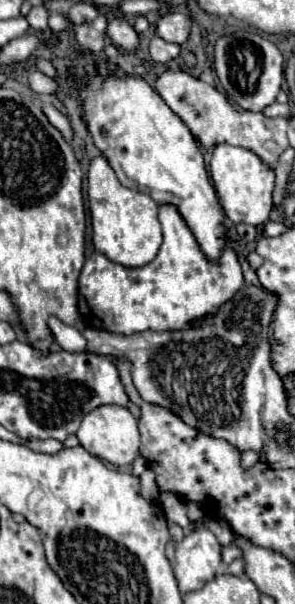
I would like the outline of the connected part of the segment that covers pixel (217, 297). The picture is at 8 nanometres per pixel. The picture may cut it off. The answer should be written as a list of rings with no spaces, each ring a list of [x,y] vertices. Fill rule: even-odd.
[[[173,204],[159,206],[159,222],[163,226],[163,244],[149,264],[125,268],[101,252],[93,252],[85,260],[79,278],[79,314],[87,326],[99,324],[103,330],[127,336],[145,330],[187,328],[195,320],[215,314],[243,286],[235,250],[225,248],[217,260],[209,260]]]

